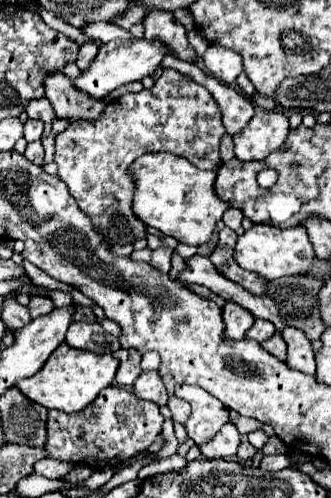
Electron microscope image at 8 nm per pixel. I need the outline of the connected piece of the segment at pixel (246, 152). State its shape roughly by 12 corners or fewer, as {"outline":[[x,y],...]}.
{"outline":[[256,110],[234,136],[242,162],[264,160],[290,132],[288,116]]}

